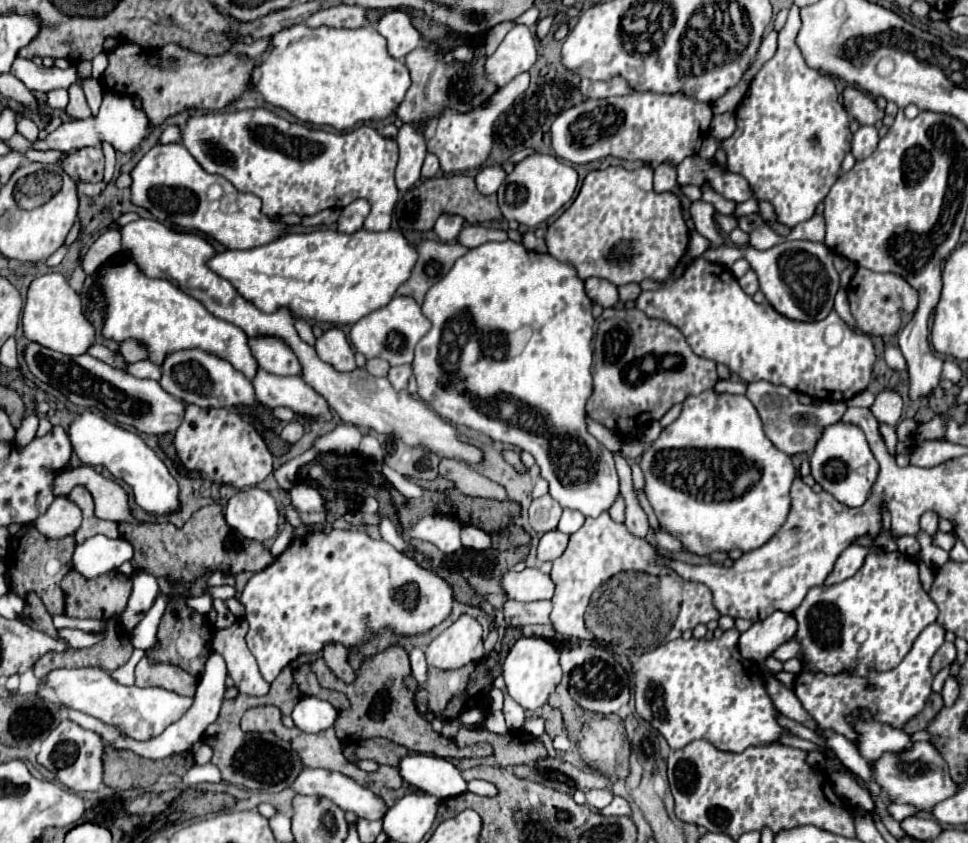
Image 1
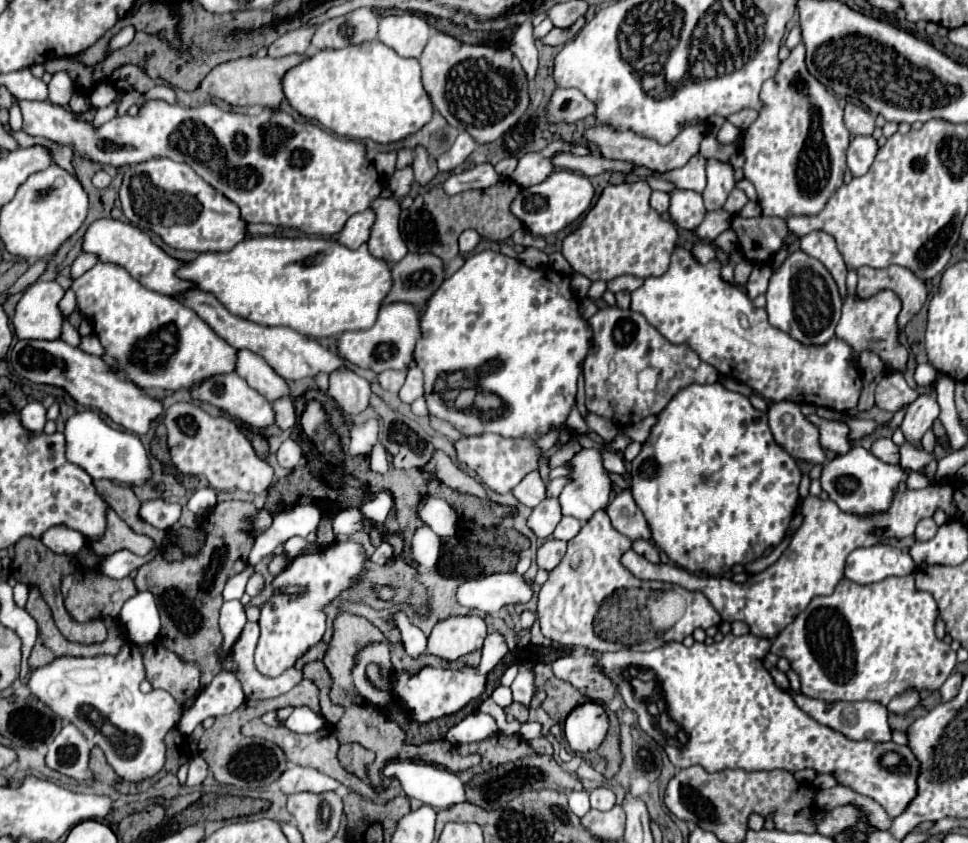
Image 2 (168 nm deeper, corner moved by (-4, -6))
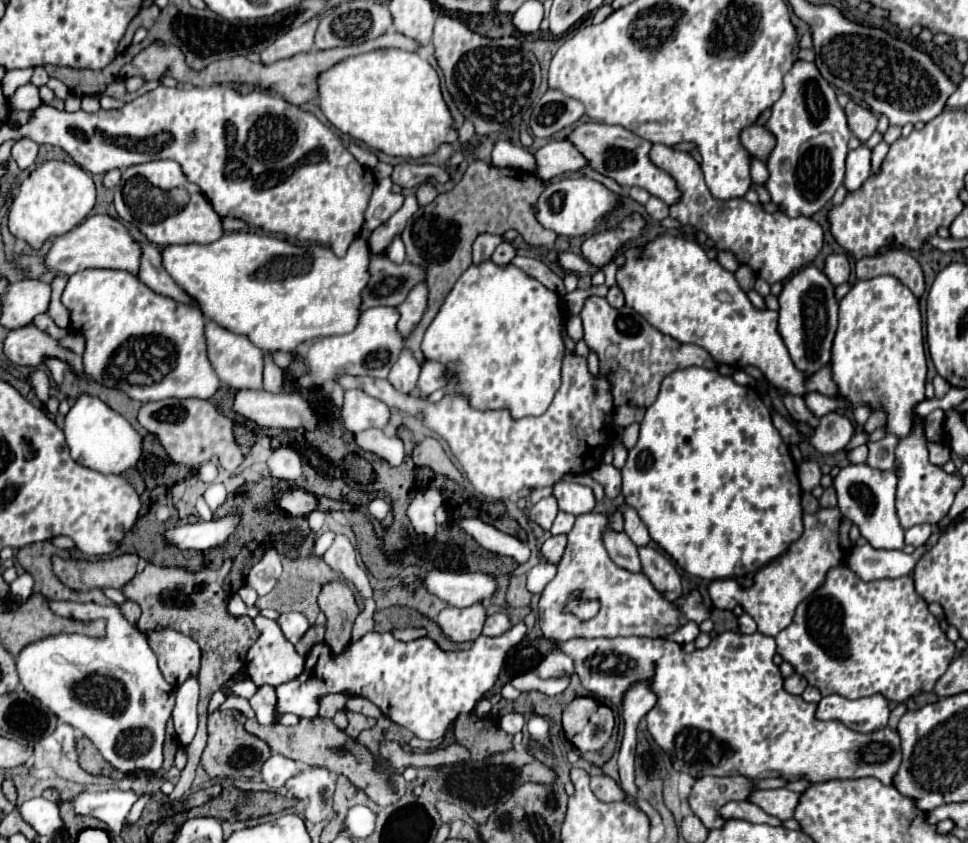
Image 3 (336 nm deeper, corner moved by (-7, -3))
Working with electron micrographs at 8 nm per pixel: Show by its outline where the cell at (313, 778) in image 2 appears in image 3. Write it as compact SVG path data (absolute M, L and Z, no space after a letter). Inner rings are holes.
M271 754L271 758L261 768L261 778L271 790L275 790L275 788L283 786L287 778L297 774L297 770L301 770L301 766L297 762L285 758L281 754Z

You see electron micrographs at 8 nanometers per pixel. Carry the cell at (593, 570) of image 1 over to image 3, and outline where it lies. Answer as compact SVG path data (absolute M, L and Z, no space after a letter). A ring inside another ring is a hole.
M615 512L615 516L603 516L603 514L581 514L575 520L573 530L567 534L569 542L565 548L565 554L559 562L557 576L547 584L547 588L541 592L539 600L539 624L545 634L545 638L563 642L569 638L585 636L585 638L615 638L615 636L649 636L657 638L661 634L669 634L683 626L685 622L693 620L701 624L705 618L709 618L709 608L703 604L699 592L691 592L689 596L683 596L673 604L665 602L661 594L653 588L649 578L643 574L633 574L625 568L619 568L607 554L603 542L601 542L601 530L605 530L605 522L613 526L613 530L623 530L623 514ZM573 590L581 590L585 598L599 598L601 610L595 618L589 622L577 622L573 614L565 614L565 598L573 594Z

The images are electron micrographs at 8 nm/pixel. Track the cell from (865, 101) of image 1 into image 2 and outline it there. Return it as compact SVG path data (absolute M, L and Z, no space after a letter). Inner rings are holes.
M846 103L844 123L852 135L872 135L874 127L876 127L874 125L874 113L870 113L868 109L854 105L854 103Z

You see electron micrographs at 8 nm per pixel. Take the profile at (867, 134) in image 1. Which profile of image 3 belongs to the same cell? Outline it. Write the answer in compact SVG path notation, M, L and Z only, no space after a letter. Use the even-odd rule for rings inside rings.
M861 144L857 150L847 154L847 170L845 170L845 190L847 194L859 190L863 182L871 176L871 150Z

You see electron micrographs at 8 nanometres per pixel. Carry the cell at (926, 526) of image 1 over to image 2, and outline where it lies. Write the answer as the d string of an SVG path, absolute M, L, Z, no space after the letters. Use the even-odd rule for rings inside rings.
M922 519L914 535L916 535L916 541L928 541L936 535L936 531L938 531L938 525L934 523L934 519Z

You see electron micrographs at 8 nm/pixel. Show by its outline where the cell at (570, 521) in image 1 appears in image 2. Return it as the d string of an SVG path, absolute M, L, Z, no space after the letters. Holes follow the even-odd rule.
M562 517L562 521L558 523L558 527L556 527L556 531L554 531L552 535L554 535L556 539L570 541L572 537L578 535L580 527L582 527L582 523L580 523L578 519L574 519L574 517Z

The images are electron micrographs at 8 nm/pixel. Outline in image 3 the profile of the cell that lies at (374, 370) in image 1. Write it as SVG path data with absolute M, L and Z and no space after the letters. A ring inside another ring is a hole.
M403 348L399 354L399 360L393 364L387 380L393 384L395 390L409 394L417 388L419 372L421 372L421 364L417 362L417 358L411 354L409 348Z

